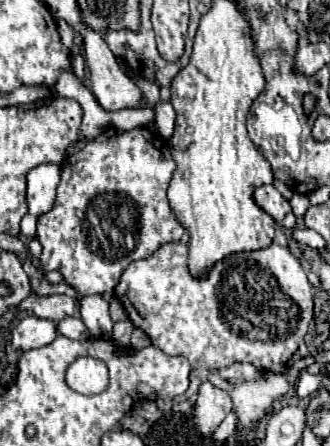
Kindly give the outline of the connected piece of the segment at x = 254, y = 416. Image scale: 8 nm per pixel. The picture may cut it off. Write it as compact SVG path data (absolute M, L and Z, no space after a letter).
M210 372L208 380L214 386L226 388L230 392L240 428L252 428L264 416L266 408L270 408L272 400L284 396L290 390L288 380L274 372L266 372L258 384L230 384L216 372Z

